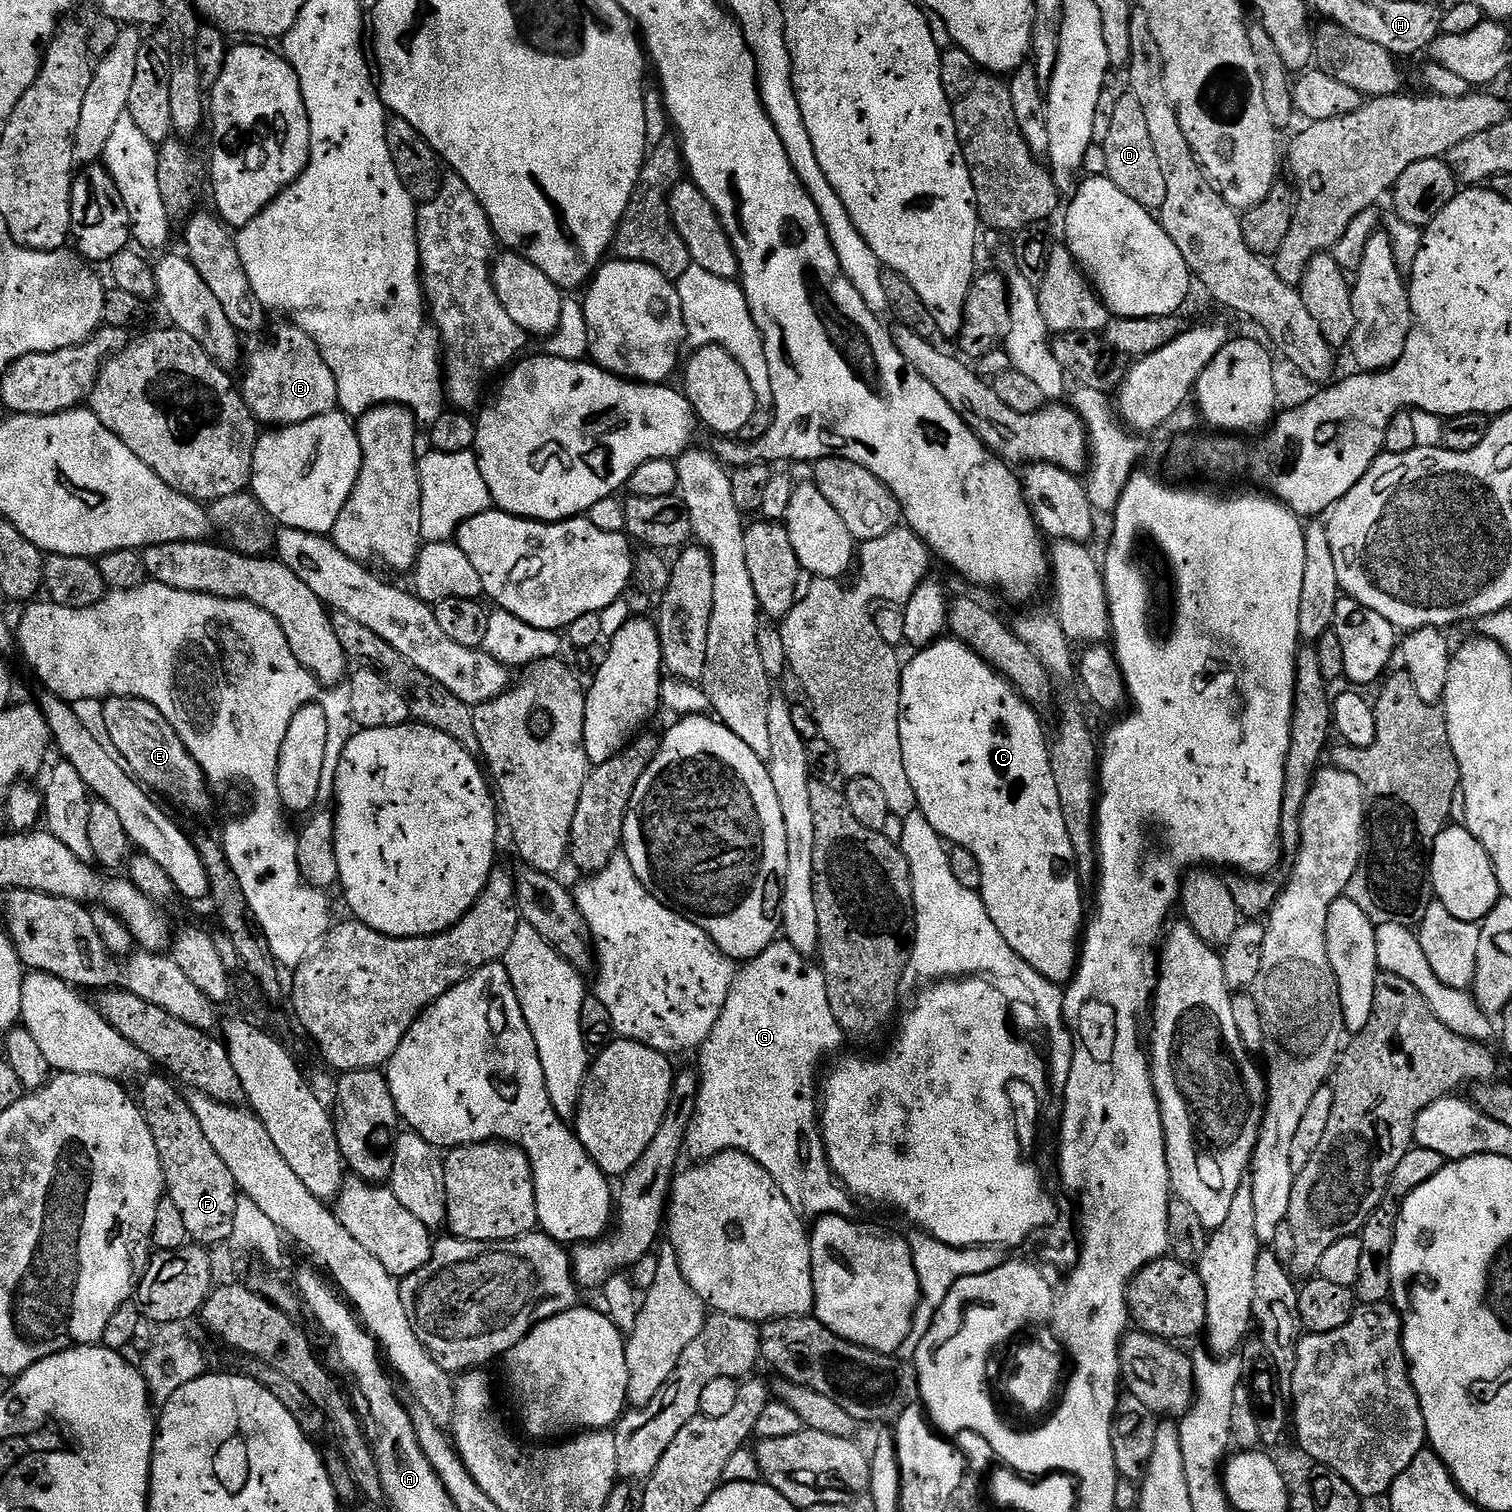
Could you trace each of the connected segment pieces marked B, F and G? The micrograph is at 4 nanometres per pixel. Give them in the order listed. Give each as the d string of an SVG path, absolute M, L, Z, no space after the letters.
M284 322L284 325L272 336L272 344L264 344L252 353L247 353L246 368L248 373L242 383L242 395L248 404L248 409L257 421L264 426L287 426L310 422L310 418L318 418L322 414L337 411L340 399L338 398L338 382L334 382L334 374L330 366L326 366L326 358L318 350L318 346L302 331L297 324Z
M167 1075L147 1077L144 1090L138 1095L138 1103L143 1111L146 1122L150 1126L150 1134L154 1134L154 1146L158 1146L158 1154L164 1167L164 1186L167 1199L178 1206L182 1218L186 1218L186 1230L189 1237L200 1246L217 1246L233 1239L234 1218L238 1210L240 1196L236 1187L234 1174L226 1167L226 1162L218 1158L218 1150L210 1146L210 1138L202 1132L202 1122L194 1116L194 1110L188 1105L187 1095Z
M780 938L760 956L757 956L755 960L747 961L747 964L739 971L735 982L732 983L732 989L726 1000L726 1006L720 1015L719 1022L711 1035L708 1036L706 1042L698 1050L698 1057L700 1056L700 1068L698 1067L700 1097L696 1103L696 1116L692 1120L692 1125L688 1127L686 1152L687 1155L692 1155L693 1161L696 1162L707 1162L723 1152L745 1152L747 1156L754 1158L754 1162L758 1162L758 1166L762 1166L762 1170L766 1170L766 1174L770 1174L770 1178L774 1178L774 1182L778 1182L782 1194L786 1194L790 1206L794 1206L794 1210L800 1213L801 1217L851 1217L853 1215L852 1204L854 1205L854 1200L842 1187L840 1181L837 1180L836 1174L830 1166L828 1151L824 1148L824 1138L820 1129L820 1117L818 1115L820 1063L823 1062L824 1056L839 1050L840 1043L846 1040L846 1033L838 1026L838 1022L834 1018L834 1010L830 1008L830 994L826 990L826 978L824 977L823 967L817 966L815 963L812 965L812 963L813 961L809 957L798 954L798 950L794 950L794 946L790 946L788 940Z

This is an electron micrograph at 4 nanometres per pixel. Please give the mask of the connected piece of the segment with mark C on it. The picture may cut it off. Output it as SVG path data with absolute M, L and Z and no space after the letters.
M945 638L937 640L929 648L919 649L912 661L903 665L900 673L900 737L902 738L902 762L906 762L906 774L914 786L918 810L934 826L934 830L949 845L965 848L978 858L982 866L982 886L980 896L984 899L990 922L998 926L998 934L1010 942L1010 950L1025 960L1042 978L1051 980L1057 986L1064 986L1076 975L1080 959L1082 933L1086 927L1084 896L1080 893L1082 881L1076 867L1074 846L1066 830L1066 818L1062 818L1062 802L1058 802L1058 786L1054 786L1052 773L1052 753L1049 737L1044 737L1044 728L1040 725L1040 716L1035 707L1029 704L1011 682L999 672L994 671L973 648L968 648L961 640Z

